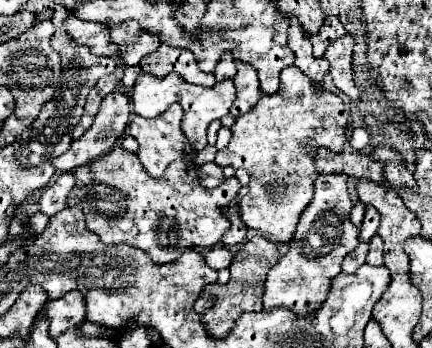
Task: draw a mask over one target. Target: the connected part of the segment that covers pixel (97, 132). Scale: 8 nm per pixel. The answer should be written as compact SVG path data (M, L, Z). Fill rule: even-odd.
M119 92L109 93L101 102L101 108L99 108L99 114L97 114L93 126L91 126L79 140L73 140L71 148L69 148L65 154L61 154L61 156L57 156L57 158L53 160L53 166L55 166L57 170L61 170L61 172L67 172L67 170L73 170L73 168L77 168L77 166L89 164L91 160L95 160L95 158L107 154L107 152L113 148L113 144L125 134L127 124L130 123L129 112L130 102L125 94Z

